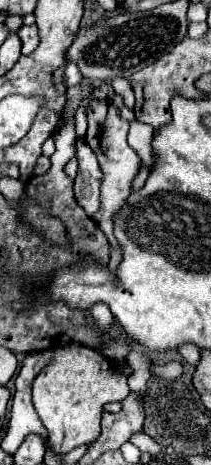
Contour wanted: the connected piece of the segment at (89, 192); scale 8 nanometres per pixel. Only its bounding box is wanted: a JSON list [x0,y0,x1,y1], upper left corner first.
[73,141,101,217]

